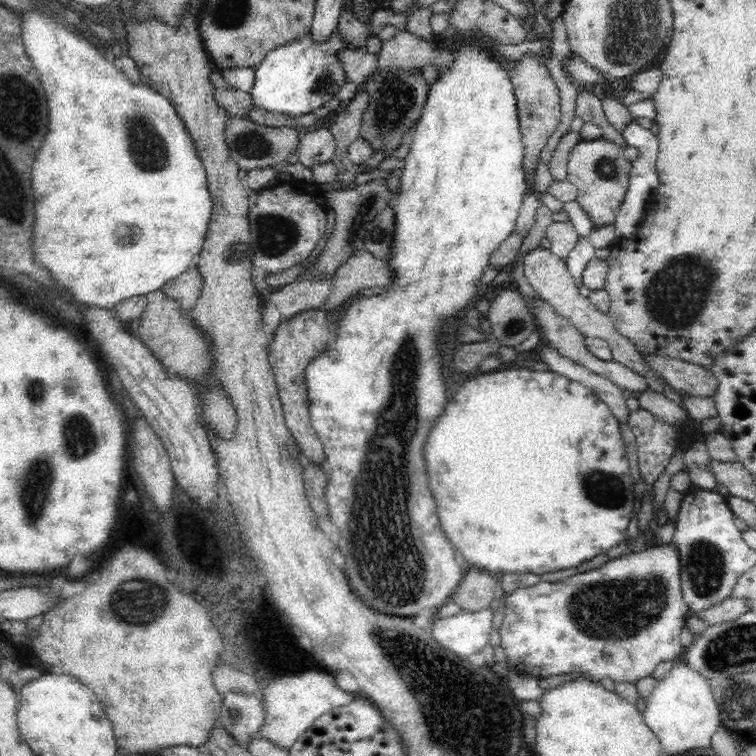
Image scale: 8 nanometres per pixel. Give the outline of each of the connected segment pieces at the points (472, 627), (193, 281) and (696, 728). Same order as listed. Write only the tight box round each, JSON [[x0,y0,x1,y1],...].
[[429,608,494,658],[162,266,203,312],[643,661,722,754]]

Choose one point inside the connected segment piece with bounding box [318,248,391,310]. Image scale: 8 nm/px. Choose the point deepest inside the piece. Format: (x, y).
(360, 270)

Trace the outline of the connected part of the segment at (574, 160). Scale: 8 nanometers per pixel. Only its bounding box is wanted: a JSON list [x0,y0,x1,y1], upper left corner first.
[567,137,631,226]

